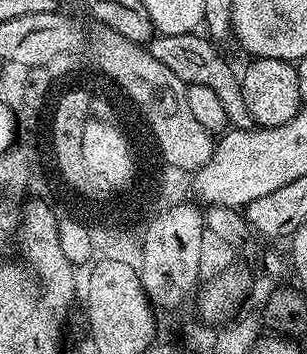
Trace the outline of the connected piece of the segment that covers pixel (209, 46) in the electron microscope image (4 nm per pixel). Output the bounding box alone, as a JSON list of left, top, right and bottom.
[148,33,256,131]

